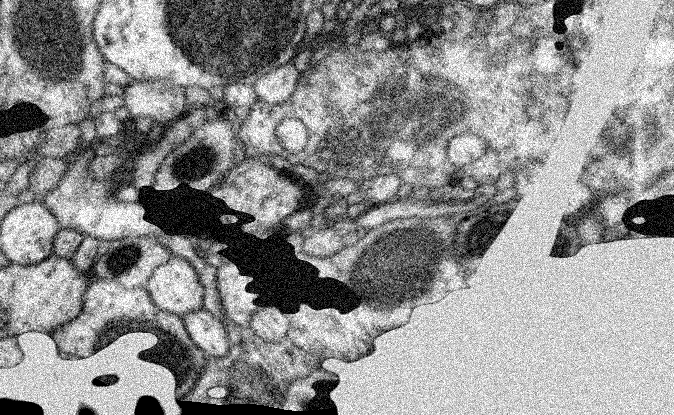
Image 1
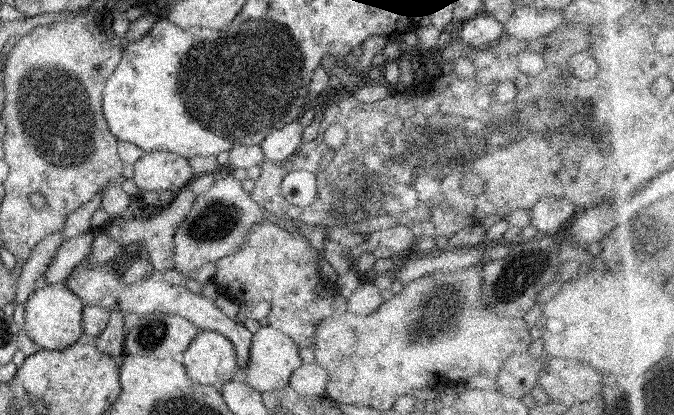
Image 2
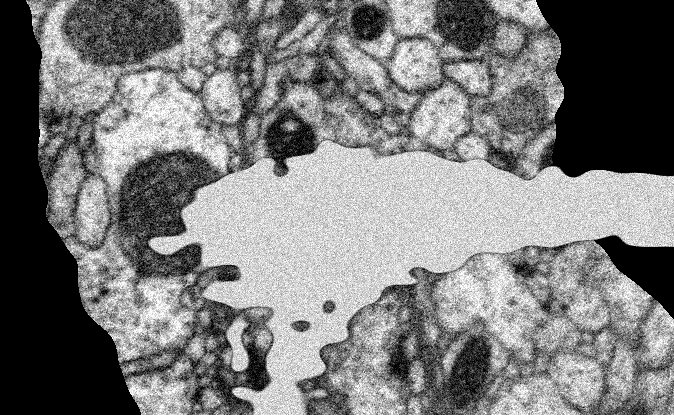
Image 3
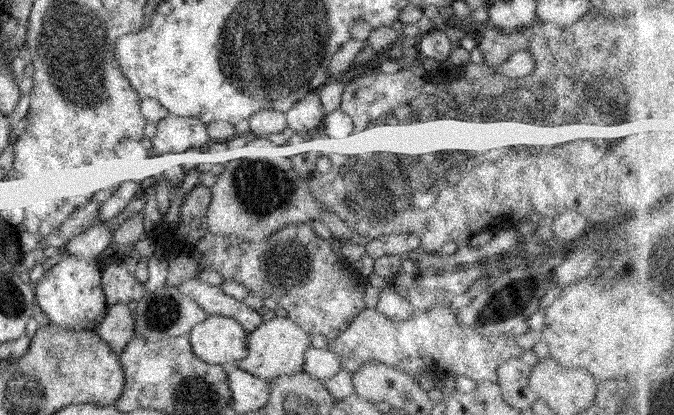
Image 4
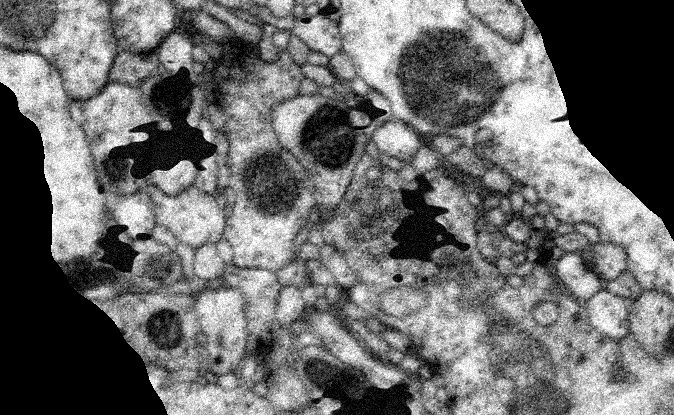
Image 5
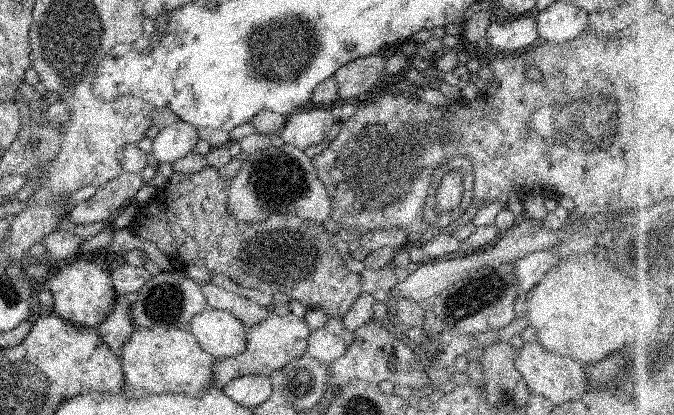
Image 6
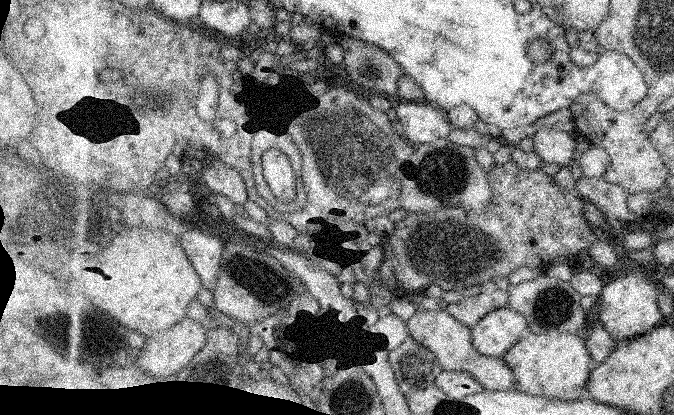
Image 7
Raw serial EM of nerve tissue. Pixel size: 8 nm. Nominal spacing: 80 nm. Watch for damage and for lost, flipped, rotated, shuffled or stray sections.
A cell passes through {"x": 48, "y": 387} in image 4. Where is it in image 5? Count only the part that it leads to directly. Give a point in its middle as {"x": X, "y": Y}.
{"x": 34, "y": 14}

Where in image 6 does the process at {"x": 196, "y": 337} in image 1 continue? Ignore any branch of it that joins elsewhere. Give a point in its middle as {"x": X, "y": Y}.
{"x": 252, "y": 391}

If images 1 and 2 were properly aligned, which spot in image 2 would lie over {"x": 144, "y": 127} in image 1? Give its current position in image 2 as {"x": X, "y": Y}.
{"x": 154, "y": 197}

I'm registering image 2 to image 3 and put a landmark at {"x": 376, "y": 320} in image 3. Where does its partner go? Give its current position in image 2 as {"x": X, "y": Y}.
{"x": 425, "y": 221}

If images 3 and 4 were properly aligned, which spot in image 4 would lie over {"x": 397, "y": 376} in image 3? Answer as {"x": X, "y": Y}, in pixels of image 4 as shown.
{"x": 505, "y": 217}

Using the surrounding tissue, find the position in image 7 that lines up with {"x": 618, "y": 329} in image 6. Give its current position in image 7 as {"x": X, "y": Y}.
{"x": 99, "y": 301}

